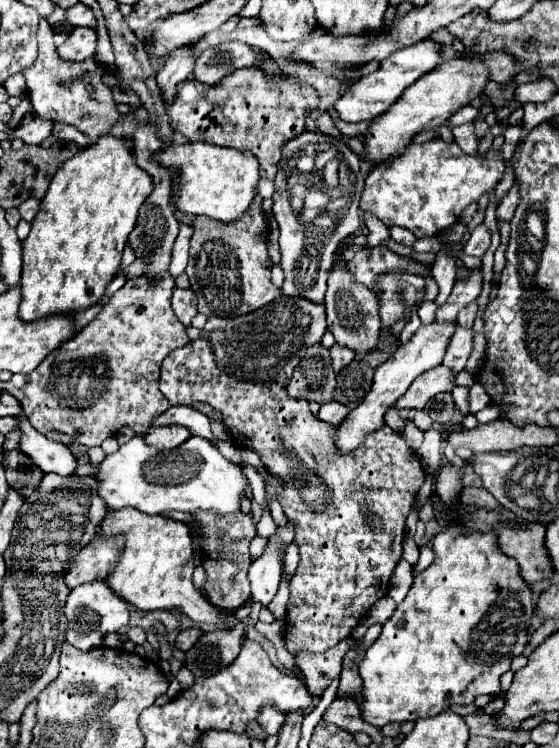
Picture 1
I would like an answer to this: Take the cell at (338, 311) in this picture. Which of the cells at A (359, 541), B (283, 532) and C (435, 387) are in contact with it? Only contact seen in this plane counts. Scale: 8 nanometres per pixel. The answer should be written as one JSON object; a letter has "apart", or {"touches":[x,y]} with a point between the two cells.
{"A":{"touches":[325,316]},"B":"apart","C":"apart"}

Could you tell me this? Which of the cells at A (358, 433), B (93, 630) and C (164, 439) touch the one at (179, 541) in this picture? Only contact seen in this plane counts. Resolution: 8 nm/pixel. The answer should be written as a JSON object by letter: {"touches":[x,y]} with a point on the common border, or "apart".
{"A":"apart","B":{"touches":[117,594]},"C":"apart"}

